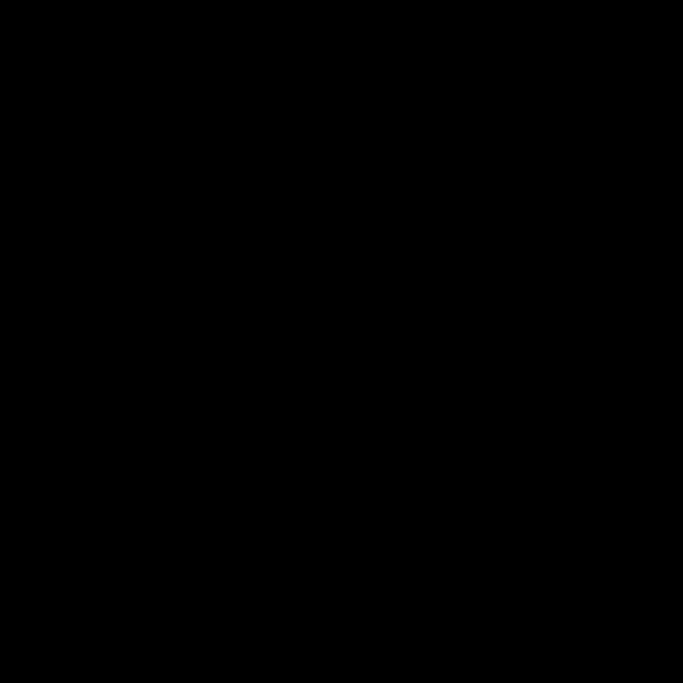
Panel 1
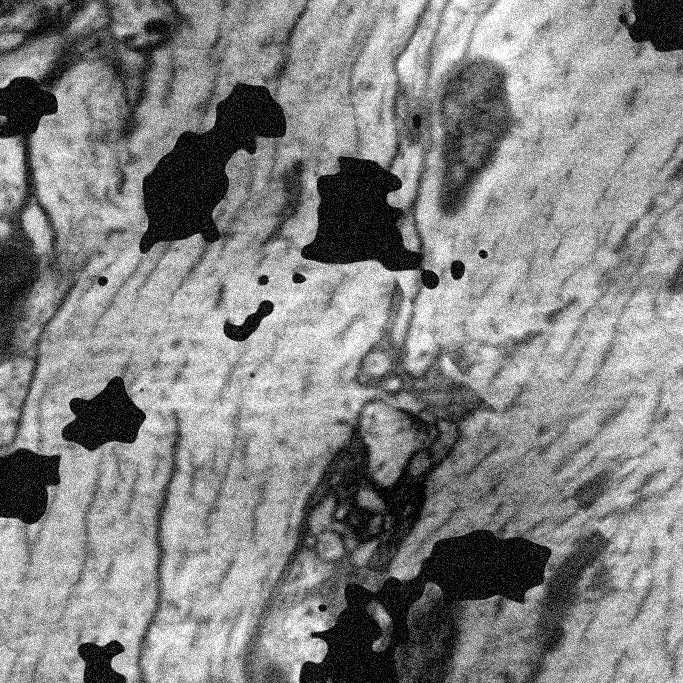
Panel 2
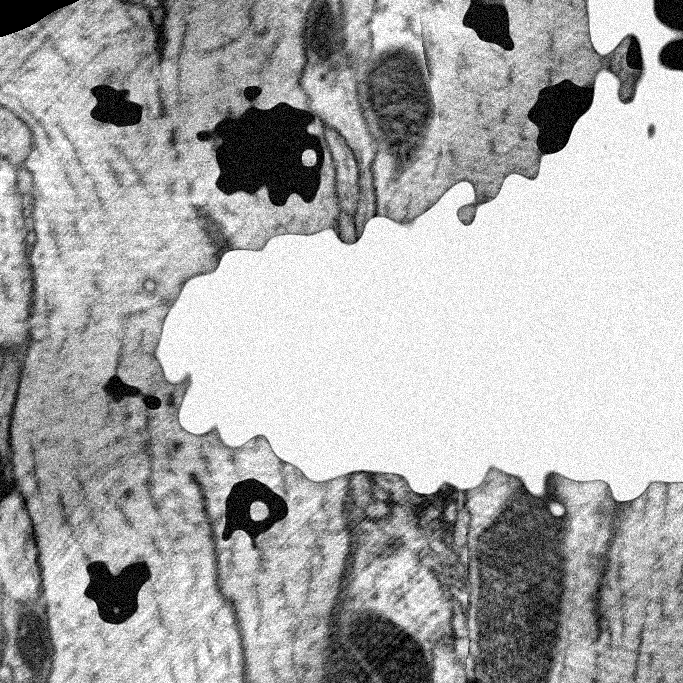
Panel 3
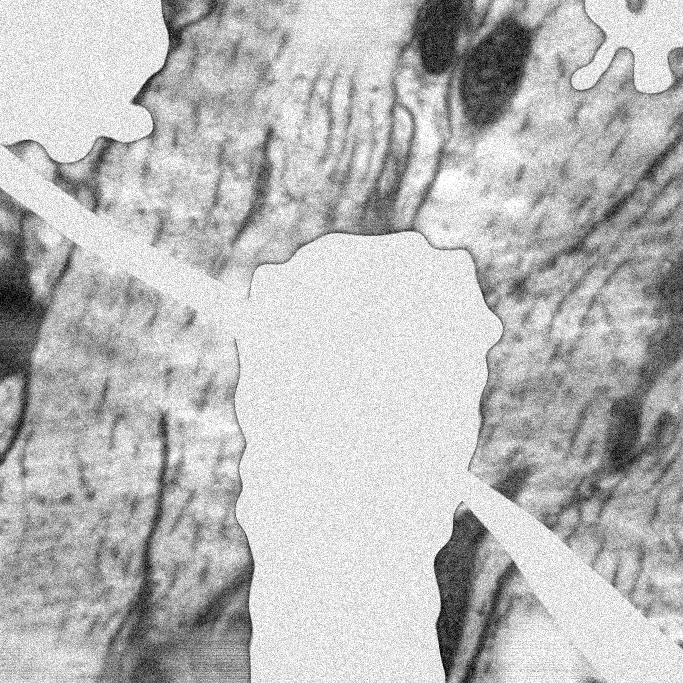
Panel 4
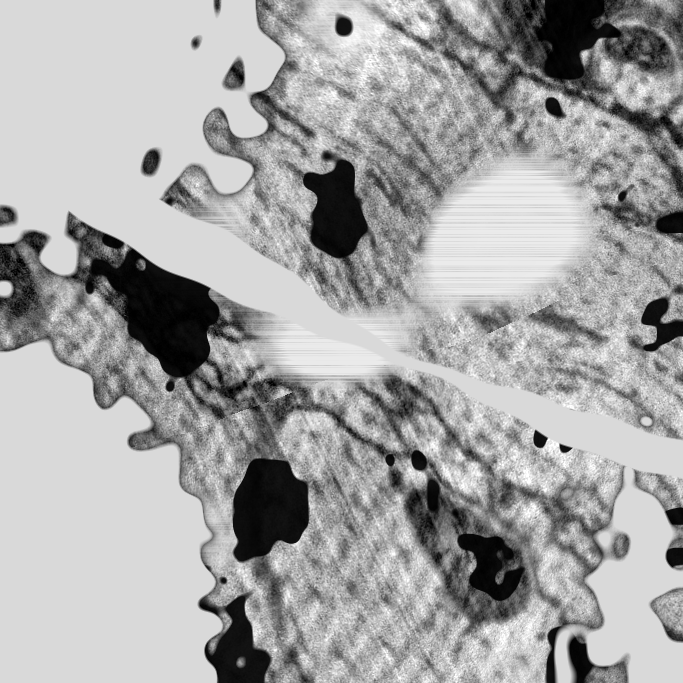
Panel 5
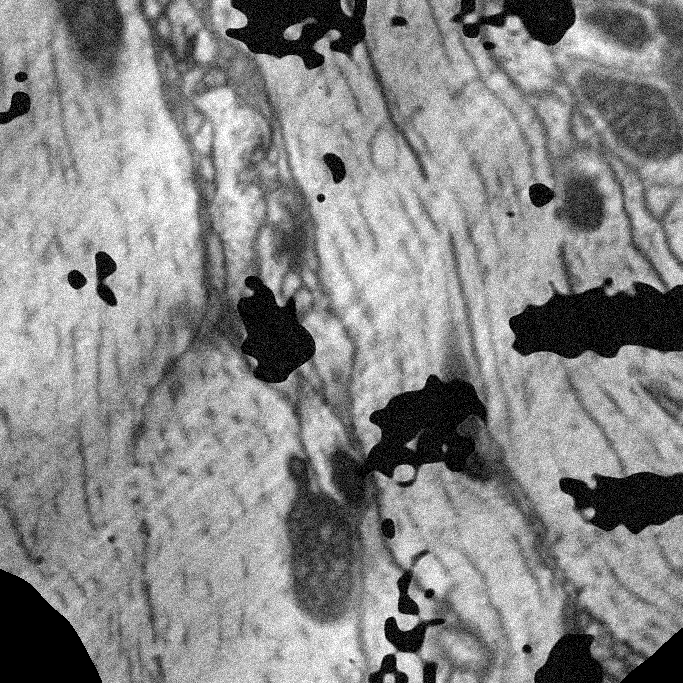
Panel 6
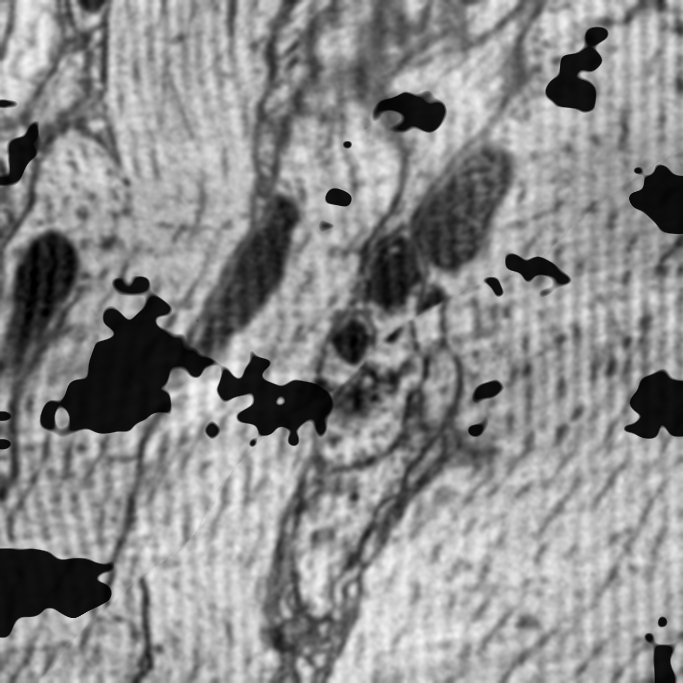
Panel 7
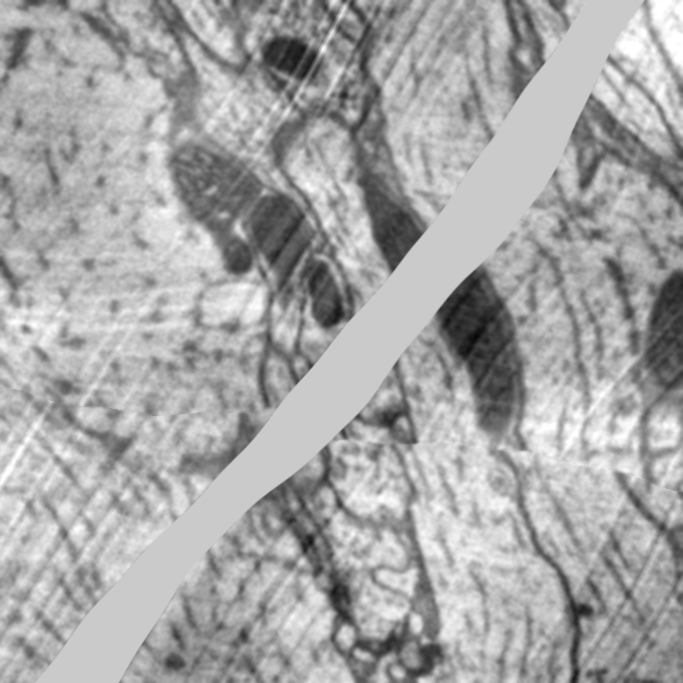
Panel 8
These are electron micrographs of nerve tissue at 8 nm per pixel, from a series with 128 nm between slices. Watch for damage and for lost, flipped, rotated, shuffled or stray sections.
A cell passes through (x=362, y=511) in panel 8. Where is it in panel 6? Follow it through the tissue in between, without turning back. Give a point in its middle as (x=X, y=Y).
(x=277, y=248)

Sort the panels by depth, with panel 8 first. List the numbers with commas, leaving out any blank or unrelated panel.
8, 7, 6, 5, 2, 3, 4

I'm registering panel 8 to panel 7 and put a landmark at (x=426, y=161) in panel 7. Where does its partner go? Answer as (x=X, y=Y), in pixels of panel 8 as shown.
(x=245, y=137)

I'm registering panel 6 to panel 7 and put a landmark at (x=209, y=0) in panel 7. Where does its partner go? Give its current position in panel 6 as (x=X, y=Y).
(x=657, y=570)

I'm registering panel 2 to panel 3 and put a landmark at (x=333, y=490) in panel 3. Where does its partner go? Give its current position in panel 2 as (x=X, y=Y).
(x=291, y=492)

